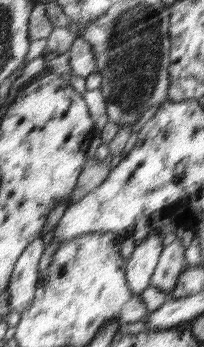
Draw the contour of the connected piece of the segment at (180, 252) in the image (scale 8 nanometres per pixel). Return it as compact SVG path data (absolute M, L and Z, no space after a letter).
M178 238L169 245L164 246L153 275L151 276L150 285L159 287L168 296L171 295L173 289L175 289L177 279L182 274L182 267L185 263L185 250L181 244L181 240Z

